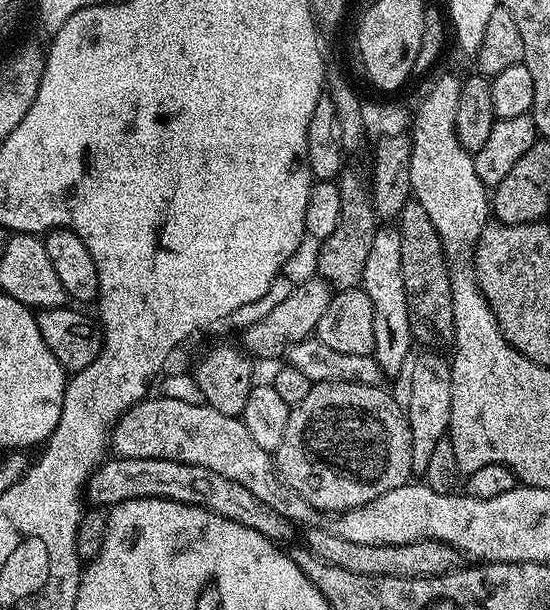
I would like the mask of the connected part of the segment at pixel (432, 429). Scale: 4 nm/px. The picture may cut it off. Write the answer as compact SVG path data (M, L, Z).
M421 351L412 358L408 366L409 373L409 405L404 406L405 417L409 420L409 430L413 434L411 439L411 467L414 474L424 475L427 463L435 446L446 440L449 424L451 423L451 375L450 362L441 358L437 351Z

